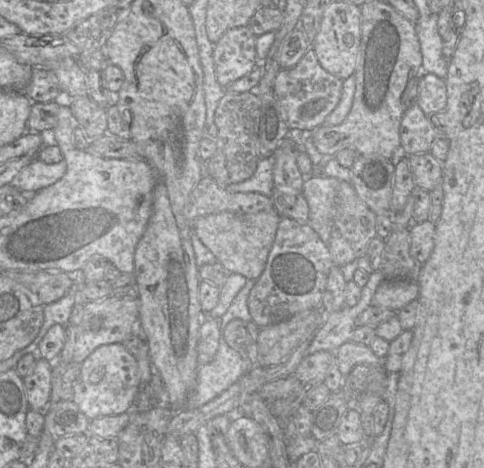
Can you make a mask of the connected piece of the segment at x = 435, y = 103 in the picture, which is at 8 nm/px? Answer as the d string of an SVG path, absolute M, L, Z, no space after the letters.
M421 73L418 78L418 93L415 103L427 117L433 113L445 111L447 105L445 80L434 74Z

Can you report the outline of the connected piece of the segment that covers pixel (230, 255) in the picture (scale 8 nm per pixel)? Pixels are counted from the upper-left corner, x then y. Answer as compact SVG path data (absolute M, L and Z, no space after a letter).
M275 209L258 213L219 212L191 222L192 232L230 273L257 280L262 274L273 245L281 217Z

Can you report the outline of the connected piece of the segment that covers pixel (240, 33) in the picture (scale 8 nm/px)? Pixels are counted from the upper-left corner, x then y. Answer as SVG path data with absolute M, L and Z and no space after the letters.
M247 25L227 30L218 42L213 44L215 76L220 86L228 87L260 65L256 53L256 39L257 36Z

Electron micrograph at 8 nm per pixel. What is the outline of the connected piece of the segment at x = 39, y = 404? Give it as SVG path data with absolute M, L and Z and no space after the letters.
M39 358L34 369L22 378L29 409L45 415L51 394L51 364L44 358Z

